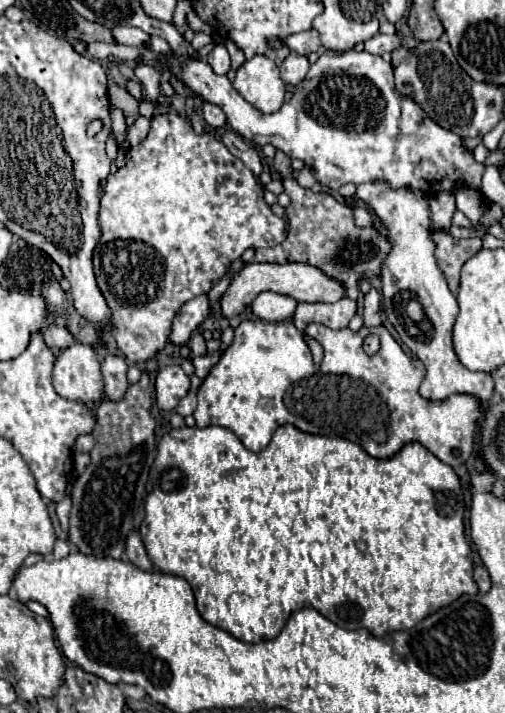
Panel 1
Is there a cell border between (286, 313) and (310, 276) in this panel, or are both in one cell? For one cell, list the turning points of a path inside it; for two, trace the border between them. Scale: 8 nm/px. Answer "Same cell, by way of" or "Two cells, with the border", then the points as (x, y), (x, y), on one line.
Two cells, with the border (250, 307), (253, 300), (261, 292), (266, 291), (290, 296), (298, 303)

